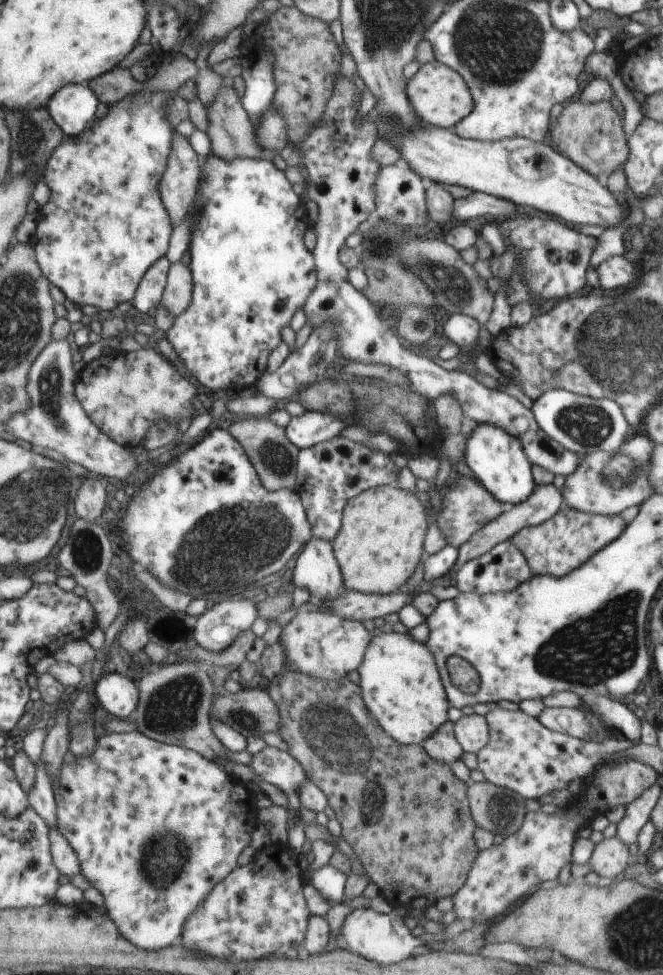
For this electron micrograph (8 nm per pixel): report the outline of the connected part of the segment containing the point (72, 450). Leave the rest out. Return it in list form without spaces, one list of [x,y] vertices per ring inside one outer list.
[[[72,338],[52,339],[36,357],[27,380],[31,407],[28,411],[16,413],[9,419],[4,424],[5,430],[12,432],[12,436],[16,437],[18,442],[22,440],[35,447],[55,450],[56,454],[80,464],[90,475],[99,479],[114,482],[118,479],[130,481],[140,463],[135,462],[134,455],[128,452],[127,446],[114,442],[90,420],[75,395],[78,374],[72,365],[74,348]]]

